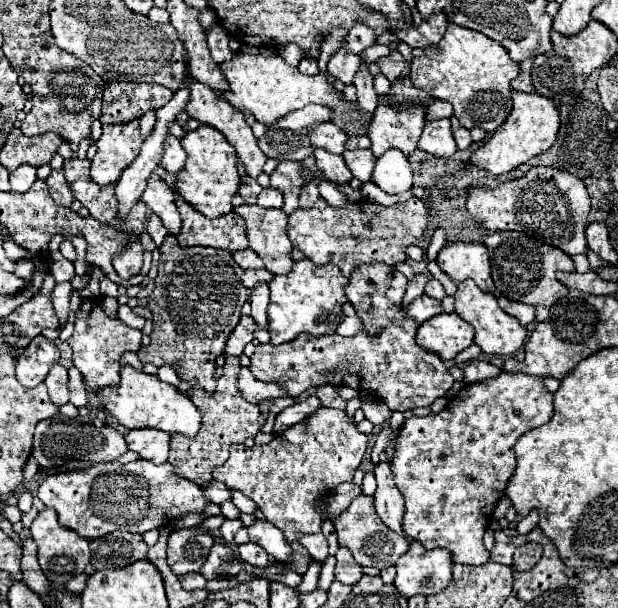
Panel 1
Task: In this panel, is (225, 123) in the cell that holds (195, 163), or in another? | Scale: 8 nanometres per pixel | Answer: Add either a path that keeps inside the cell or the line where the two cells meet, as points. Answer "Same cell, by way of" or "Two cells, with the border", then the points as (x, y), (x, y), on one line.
Two cells, with the border (199, 124), (210, 125), (210, 127), (215, 127), (220, 133), (223, 133), (228, 143), (231, 143), (232, 147), (236, 150), (239, 158)

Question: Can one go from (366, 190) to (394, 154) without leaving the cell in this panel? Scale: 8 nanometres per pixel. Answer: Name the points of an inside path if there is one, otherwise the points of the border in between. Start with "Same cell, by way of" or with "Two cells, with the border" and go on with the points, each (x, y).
Two cells, with the border (370, 181), (378, 185), (378, 187), (380, 187), (382, 191), (390, 195), (403, 194), (413, 186)

